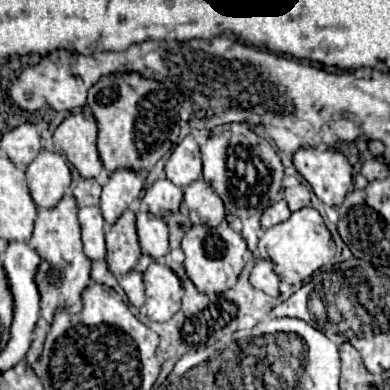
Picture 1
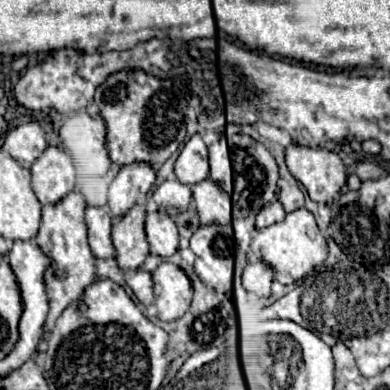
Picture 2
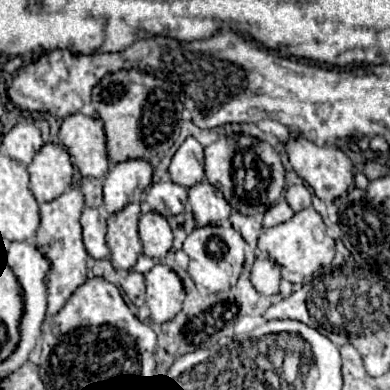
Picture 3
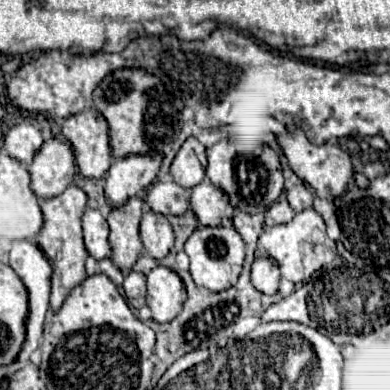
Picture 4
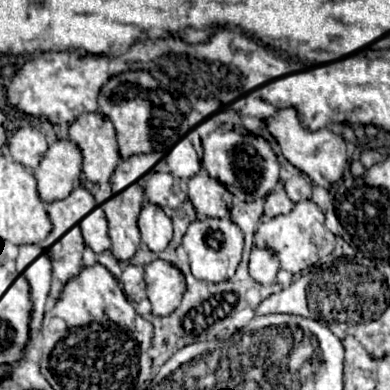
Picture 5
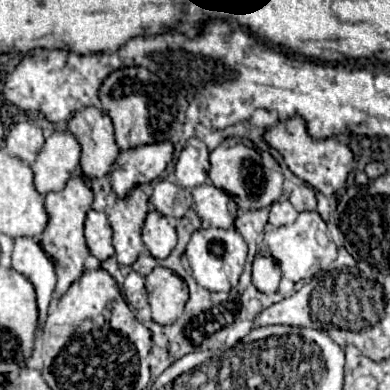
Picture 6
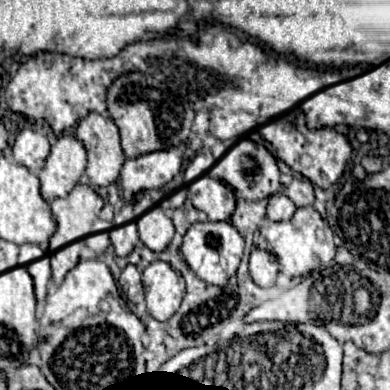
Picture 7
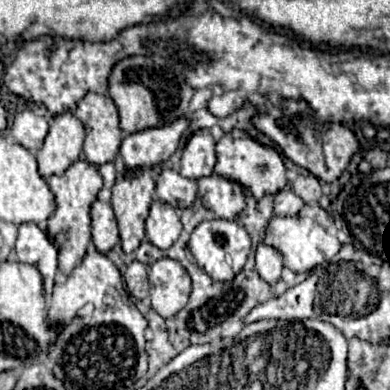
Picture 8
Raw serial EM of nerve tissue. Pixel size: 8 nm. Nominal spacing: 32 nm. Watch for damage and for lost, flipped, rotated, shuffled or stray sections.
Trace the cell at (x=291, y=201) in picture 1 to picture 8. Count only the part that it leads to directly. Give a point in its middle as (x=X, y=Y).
(x=306, y=186)

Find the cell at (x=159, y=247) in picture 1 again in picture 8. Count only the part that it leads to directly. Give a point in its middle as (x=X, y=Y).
(x=163, y=227)

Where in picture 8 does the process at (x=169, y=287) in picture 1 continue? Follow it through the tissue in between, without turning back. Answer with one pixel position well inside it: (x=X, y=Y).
(x=170, y=286)

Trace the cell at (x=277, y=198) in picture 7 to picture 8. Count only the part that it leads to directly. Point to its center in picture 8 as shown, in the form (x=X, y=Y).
(x=286, y=202)

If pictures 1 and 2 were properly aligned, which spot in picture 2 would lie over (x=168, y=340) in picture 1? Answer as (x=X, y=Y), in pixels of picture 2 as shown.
(x=177, y=339)

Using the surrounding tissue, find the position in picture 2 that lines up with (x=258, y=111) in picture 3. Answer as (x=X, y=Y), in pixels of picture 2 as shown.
(x=251, y=112)

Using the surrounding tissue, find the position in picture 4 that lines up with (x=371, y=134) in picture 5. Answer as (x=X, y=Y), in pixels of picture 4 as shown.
(x=376, y=146)

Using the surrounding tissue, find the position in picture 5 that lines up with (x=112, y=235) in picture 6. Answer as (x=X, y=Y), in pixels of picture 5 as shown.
(x=109, y=228)

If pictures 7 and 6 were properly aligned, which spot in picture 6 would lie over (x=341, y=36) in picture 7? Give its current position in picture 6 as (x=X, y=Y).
(x=337, y=30)

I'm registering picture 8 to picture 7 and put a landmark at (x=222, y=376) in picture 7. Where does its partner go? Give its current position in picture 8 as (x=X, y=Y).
(x=227, y=372)

